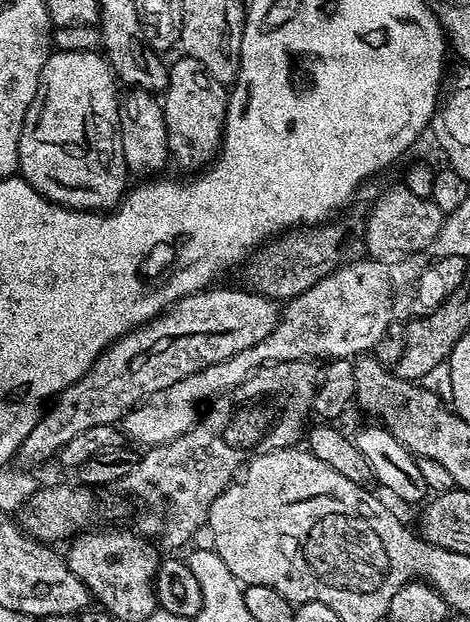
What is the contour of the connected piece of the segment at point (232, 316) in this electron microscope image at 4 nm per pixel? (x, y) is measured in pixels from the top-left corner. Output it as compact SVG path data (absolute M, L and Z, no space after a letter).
M221 286L196 291L194 295L184 295L179 302L162 311L150 323L134 327L123 338L116 339L78 383L72 383L57 396L52 406L41 416L35 429L27 433L23 445L19 445L16 462L22 468L37 469L40 463L52 460L61 447L71 441L71 437L79 437L83 429L116 424L124 419L132 407L152 399L155 393L159 393L159 389L167 389L167 385L175 385L175 381L183 381L183 377L191 377L191 373L199 373L199 369L207 369L219 361L230 359L235 353L243 353L243 349L251 349L251 345L259 345L263 337L276 329L279 307L274 300L268 299L266 295L259 295L252 289L236 291L233 287Z

